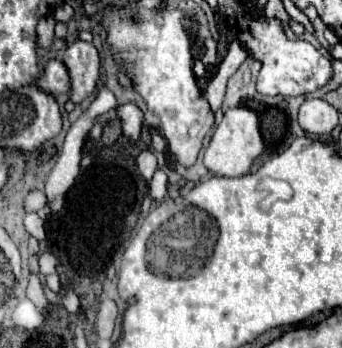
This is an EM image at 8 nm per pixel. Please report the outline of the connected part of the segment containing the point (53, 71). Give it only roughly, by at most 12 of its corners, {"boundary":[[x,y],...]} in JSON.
{"boundary":[[51,59],[37,87],[53,95],[71,89],[65,63]]}

